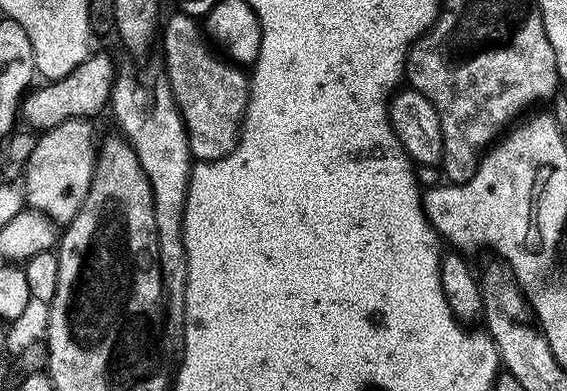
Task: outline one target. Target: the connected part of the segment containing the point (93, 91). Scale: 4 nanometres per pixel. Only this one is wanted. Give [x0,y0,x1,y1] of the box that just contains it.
[19,54,118,133]

